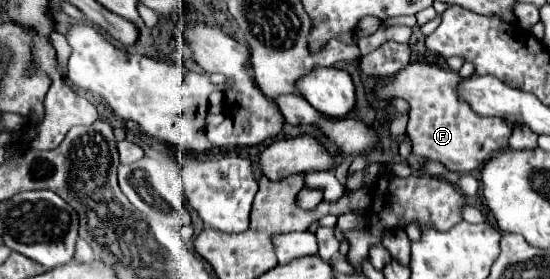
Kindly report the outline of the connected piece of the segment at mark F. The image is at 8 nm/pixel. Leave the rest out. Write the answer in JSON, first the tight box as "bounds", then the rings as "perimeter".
{"bounds":[373,62,511,172],"perimeter":[[[409,62],[397,74],[379,78],[373,92],[377,98],[403,98],[409,102],[409,138],[413,142],[413,156],[433,158],[443,162],[453,172],[471,172],[483,166],[493,152],[507,148],[511,126],[501,118],[477,116],[465,102],[457,98],[457,84],[461,76],[451,70],[441,70],[427,62]]]}

